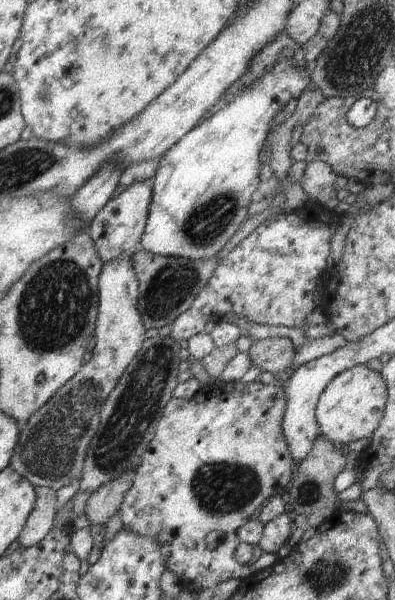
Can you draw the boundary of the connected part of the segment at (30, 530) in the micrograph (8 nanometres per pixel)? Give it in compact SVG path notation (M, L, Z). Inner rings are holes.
M36 487L36 496L36 504L18 536L22 548L30 548L42 542L52 529L54 517L58 512L56 491L50 487Z

